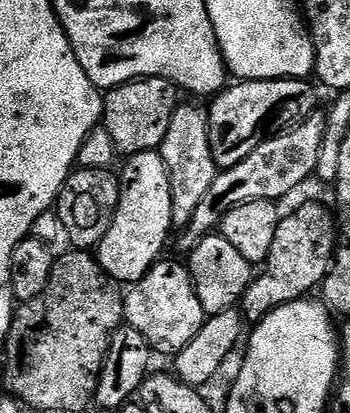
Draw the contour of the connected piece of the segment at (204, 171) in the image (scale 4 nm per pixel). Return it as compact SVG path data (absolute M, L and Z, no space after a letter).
M181 103L173 111L173 119L169 123L169 131L165 131L165 139L157 150L165 159L165 167L171 176L171 194L173 195L172 226L176 230L186 230L194 212L201 203L201 198L209 187L213 187L213 179L221 172L213 159L213 151L209 147L209 127L207 114L195 105Z

